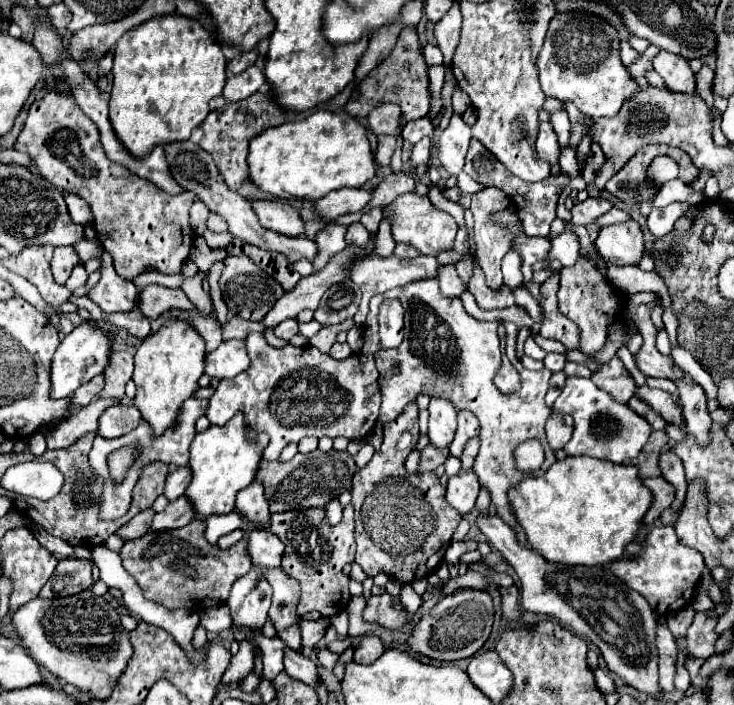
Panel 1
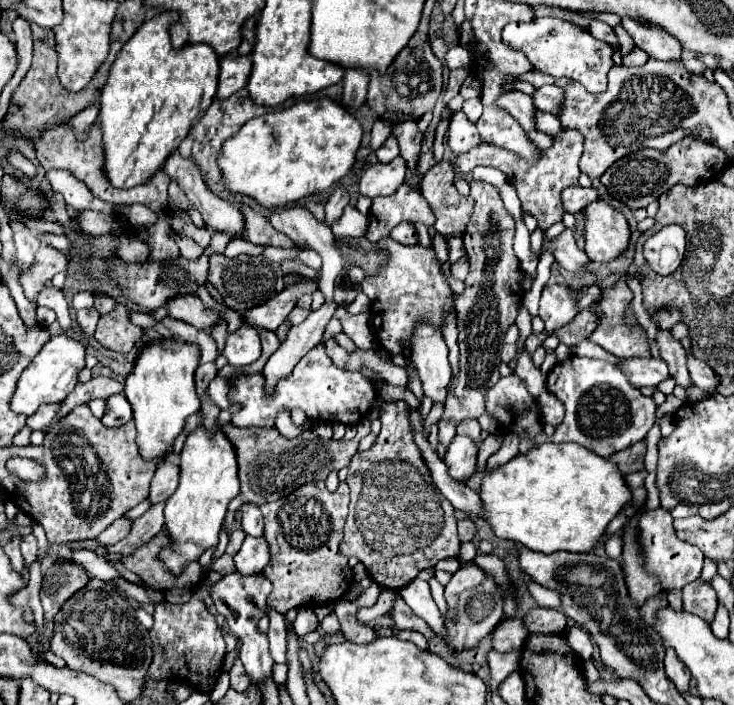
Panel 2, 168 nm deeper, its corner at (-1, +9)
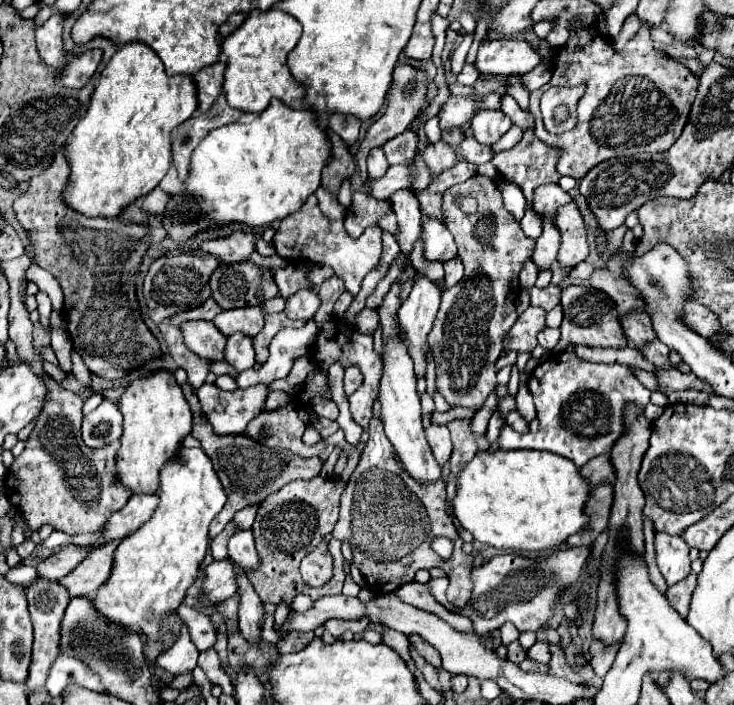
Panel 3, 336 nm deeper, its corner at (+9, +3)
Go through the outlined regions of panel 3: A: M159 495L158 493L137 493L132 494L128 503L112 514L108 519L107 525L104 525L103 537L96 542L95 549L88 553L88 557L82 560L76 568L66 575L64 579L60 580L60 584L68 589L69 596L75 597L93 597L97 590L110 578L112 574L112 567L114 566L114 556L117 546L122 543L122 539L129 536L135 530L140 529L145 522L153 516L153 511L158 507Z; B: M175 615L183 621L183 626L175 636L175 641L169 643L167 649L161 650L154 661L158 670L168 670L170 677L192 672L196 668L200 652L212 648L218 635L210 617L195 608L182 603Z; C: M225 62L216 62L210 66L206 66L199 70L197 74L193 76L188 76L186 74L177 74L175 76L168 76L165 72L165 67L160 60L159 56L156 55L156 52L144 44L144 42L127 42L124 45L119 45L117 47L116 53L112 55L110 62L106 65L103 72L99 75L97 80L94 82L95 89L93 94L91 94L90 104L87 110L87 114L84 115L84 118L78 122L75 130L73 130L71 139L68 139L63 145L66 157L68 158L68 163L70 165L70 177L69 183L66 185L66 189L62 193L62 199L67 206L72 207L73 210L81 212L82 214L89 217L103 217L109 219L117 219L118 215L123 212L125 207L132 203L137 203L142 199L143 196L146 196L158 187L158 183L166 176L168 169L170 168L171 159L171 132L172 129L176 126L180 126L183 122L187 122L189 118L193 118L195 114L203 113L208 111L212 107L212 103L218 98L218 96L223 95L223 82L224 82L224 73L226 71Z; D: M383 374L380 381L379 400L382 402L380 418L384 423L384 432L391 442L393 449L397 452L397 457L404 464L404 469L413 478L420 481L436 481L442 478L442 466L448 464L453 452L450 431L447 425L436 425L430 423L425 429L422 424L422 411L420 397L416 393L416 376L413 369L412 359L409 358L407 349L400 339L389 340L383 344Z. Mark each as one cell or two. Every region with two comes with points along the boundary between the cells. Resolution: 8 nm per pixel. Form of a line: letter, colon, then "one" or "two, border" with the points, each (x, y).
A: two, border (122, 538), (110, 539), (96, 545)
B: two, border (183, 625), (187, 627), (191, 641), (199, 652)
C: two, border (194, 77), (193, 80), (197, 87), (198, 112)
D: two, border (425, 429), (424, 436), (428, 448), (440, 467)

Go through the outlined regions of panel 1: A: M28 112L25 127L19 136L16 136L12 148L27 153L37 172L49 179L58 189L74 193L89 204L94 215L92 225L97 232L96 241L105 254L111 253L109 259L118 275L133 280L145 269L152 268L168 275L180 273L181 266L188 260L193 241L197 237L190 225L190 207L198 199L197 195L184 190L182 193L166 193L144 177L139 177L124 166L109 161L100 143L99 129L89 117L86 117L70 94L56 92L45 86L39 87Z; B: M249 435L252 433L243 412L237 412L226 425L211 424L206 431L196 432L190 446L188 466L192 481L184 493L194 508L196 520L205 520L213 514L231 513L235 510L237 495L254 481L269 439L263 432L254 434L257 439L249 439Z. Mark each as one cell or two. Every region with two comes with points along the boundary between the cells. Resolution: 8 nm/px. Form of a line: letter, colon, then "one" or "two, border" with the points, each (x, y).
A: one
B: one

